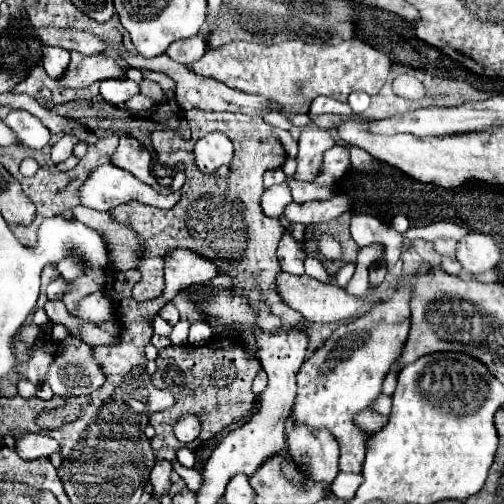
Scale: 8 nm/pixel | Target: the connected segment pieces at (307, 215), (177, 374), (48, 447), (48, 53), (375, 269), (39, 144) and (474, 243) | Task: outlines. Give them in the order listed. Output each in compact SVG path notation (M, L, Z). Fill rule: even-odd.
M339 194L333 200L325 200L325 202L305 202L305 204L297 204L291 202L285 208L285 218L295 224L321 224L321 222L329 222L345 212L351 210L351 200L347 194Z
M225 336L225 338L215 338L207 346L169 346L159 350L157 358L157 372L151 376L153 384L161 390L169 390L175 394L175 406L171 412L157 412L151 416L151 426L155 428L155 438L153 438L153 450L159 450L163 446L169 446L173 450L177 448L189 448L195 450L207 440L219 436L223 430L239 424L249 416L249 412L255 406L255 394L251 392L251 382L261 370L261 364L255 356L251 356L239 336ZM183 414L197 414L201 418L201 434L195 442L183 444L175 438L173 434L173 424L177 418Z
M21 432L21 436L15 438L15 452L23 460L35 460L35 458L51 456L53 452L59 452L59 444L57 444L57 440L53 440L45 434Z
M43 46L43 68L45 72L51 76L51 78L61 78L61 74L65 72L67 64L69 64L69 52L63 50L63 48L57 48L57 46Z
M381 256L375 262L371 262L371 266L369 266L369 284L379 286L385 278L385 272L387 272L387 266L385 266L385 258Z
M23 110L9 112L3 122L15 132L17 142L27 148L43 148L51 138L51 132L41 124L41 120Z
M469 232L457 242L457 260L467 272L485 272L499 264L499 248L491 236Z

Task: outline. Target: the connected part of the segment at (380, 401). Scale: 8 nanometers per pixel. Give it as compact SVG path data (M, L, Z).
M381 396L381 398L377 398L369 408L371 408L373 412L381 414L381 416L389 416L389 412L391 412L391 398L389 398L389 396Z

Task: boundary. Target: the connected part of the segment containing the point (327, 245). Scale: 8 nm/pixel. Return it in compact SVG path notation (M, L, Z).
M321 236L319 238L319 252L323 254L323 256L327 256L327 258L341 258L341 244L335 240L335 238L331 238L331 236Z

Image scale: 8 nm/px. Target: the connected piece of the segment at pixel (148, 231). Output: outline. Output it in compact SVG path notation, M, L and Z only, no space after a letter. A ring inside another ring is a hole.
M189 110L187 120L191 126L191 140L179 138L173 130L153 132L151 142L157 152L159 162L171 164L185 164L187 174L185 184L181 188L181 200L171 210L157 210L153 206L129 202L111 210L111 216L123 224L131 224L137 236L145 240L145 264L139 268L141 282L133 286L133 298L137 302L153 300L161 296L165 278L163 278L163 258L165 254L185 248L191 250L207 260L219 262L221 274L227 274L235 280L231 286L237 296L247 298L253 310L259 312L259 326L263 330L279 328L279 326L301 326L305 318L299 312L291 312L291 308L279 300L275 290L275 278L281 272L281 264L277 260L277 244L283 236L283 224L277 218L269 218L261 210L261 196L263 188L263 174L271 168L279 168L287 154L281 140L273 134L271 126L263 120L263 116L247 115L247 122L239 122L239 113L229 121L221 119L219 114L203 112L203 110ZM209 132L223 132L229 134L234 145L233 159L230 162L230 172L227 178L217 178L213 174L206 175L195 168L193 148L199 138ZM209 194L227 194L227 196L209 196ZM229 268L229 270L223 270Z

